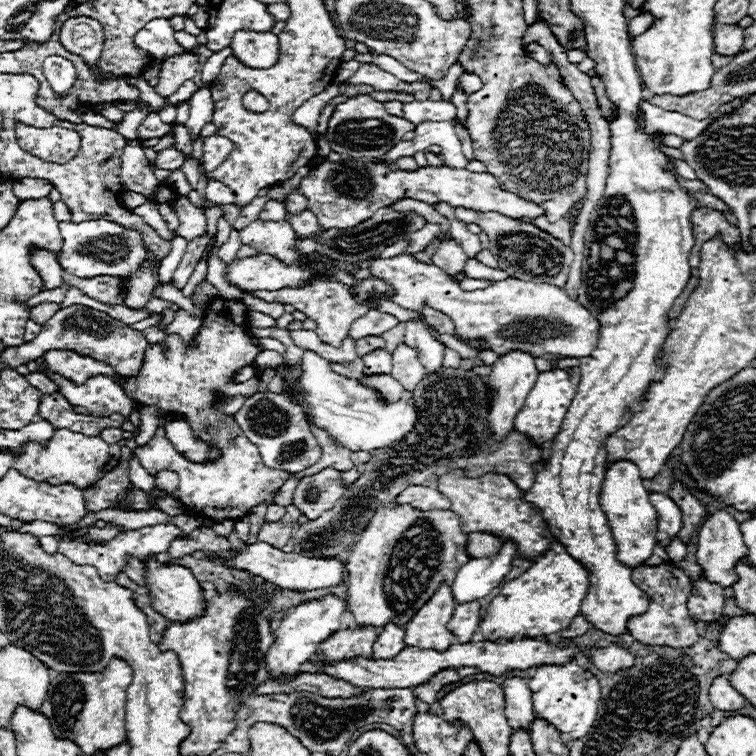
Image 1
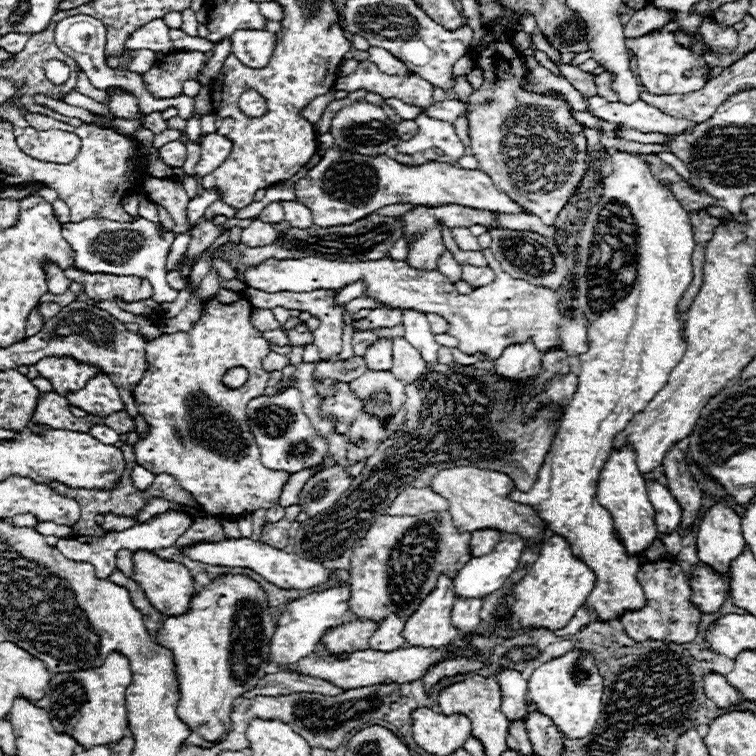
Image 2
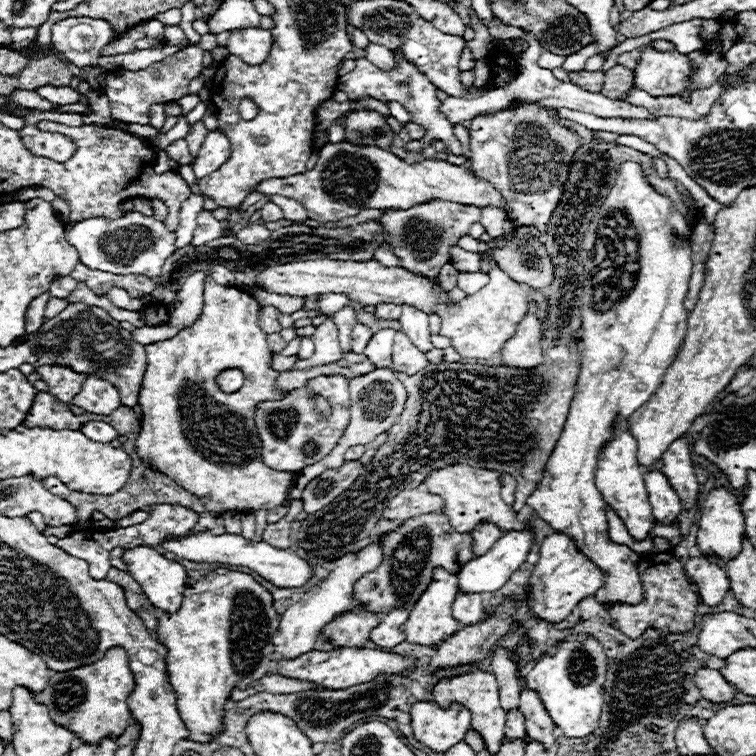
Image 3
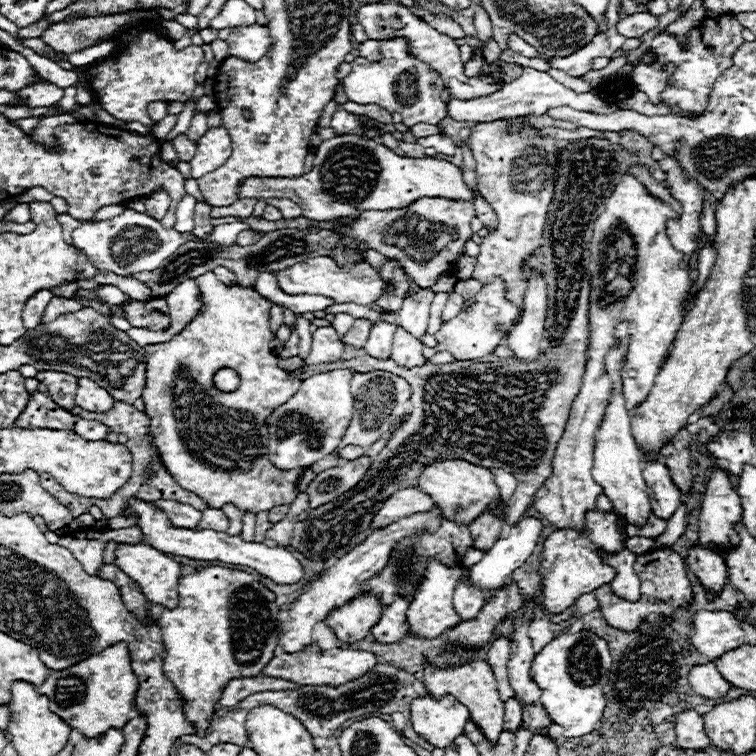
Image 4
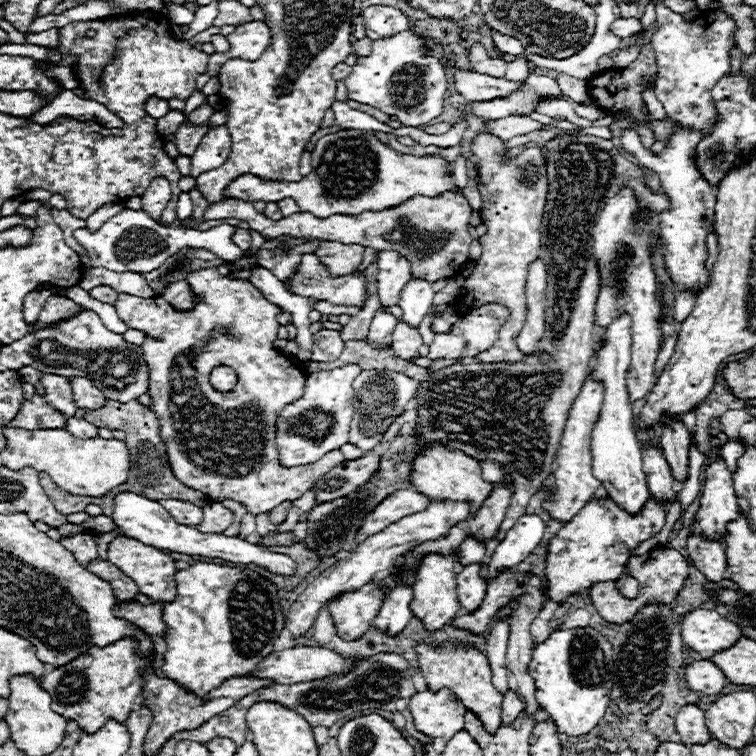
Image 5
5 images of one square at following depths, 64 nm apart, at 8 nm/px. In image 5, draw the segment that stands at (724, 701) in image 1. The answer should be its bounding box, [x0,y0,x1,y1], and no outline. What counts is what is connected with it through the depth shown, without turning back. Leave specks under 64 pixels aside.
[686,660,728,696]

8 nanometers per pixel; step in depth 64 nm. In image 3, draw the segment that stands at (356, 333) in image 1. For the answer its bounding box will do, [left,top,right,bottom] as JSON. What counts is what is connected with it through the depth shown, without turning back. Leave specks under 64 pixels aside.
[374,304,402,320]

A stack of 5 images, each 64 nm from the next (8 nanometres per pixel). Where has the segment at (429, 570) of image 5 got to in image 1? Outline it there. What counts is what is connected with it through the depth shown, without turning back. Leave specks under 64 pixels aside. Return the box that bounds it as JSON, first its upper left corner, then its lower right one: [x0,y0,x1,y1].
[404,584,456,652]

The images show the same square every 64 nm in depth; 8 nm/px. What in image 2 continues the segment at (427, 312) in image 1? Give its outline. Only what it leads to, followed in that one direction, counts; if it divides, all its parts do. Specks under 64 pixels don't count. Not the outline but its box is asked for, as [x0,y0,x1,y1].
[426,313,448,334]

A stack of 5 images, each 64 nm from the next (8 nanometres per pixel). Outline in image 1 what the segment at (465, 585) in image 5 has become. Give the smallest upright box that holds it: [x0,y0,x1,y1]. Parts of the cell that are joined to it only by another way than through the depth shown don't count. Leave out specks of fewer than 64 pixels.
[446,602,480,644]

